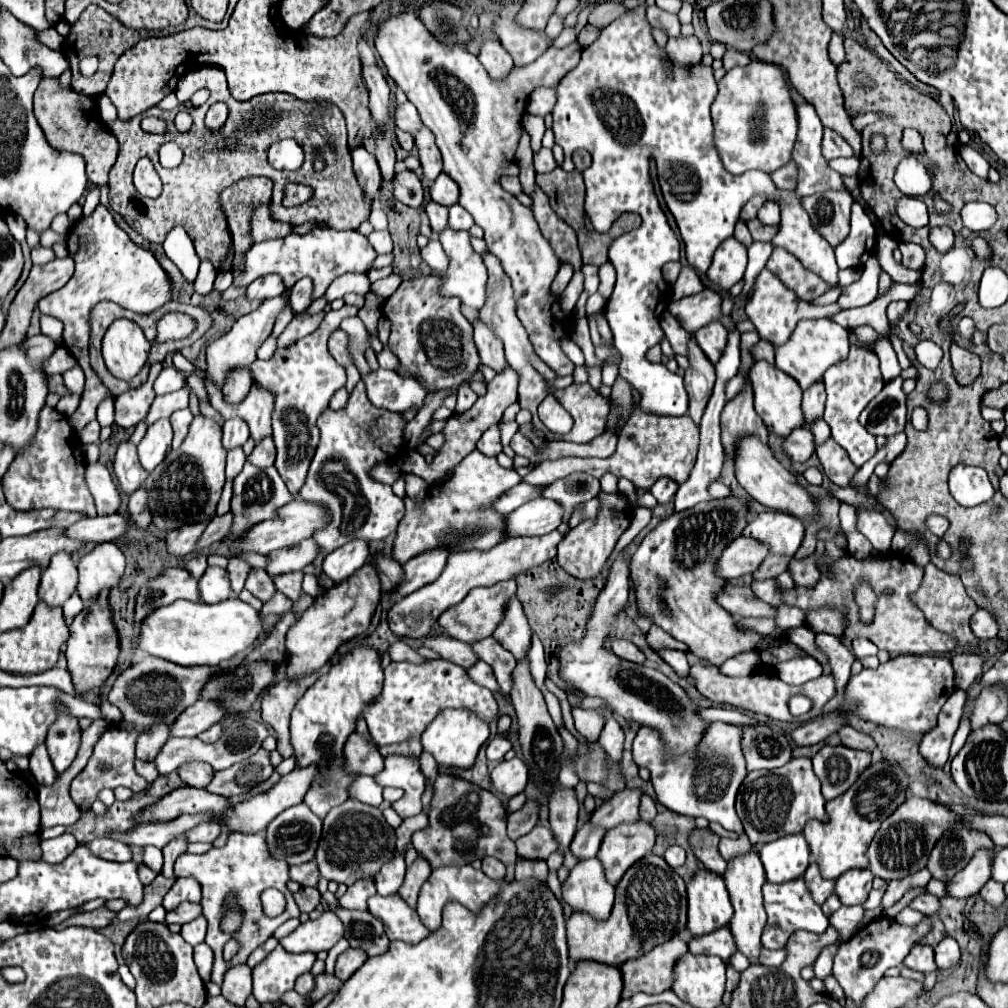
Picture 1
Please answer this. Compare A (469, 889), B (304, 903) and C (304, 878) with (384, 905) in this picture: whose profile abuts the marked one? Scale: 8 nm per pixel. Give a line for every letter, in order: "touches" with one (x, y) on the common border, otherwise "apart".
A: touches (421, 920)
B: apart
C: apart

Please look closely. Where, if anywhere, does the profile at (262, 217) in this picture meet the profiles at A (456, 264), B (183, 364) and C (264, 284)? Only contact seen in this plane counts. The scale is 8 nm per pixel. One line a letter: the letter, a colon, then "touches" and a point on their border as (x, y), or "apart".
A: apart
B: apart
C: apart

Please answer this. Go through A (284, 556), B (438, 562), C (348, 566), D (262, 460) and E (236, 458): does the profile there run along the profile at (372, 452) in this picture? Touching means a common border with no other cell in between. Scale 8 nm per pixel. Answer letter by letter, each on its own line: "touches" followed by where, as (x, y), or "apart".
A: touches (317, 544)
B: apart
C: touches (347, 543)
D: apart
E: apart

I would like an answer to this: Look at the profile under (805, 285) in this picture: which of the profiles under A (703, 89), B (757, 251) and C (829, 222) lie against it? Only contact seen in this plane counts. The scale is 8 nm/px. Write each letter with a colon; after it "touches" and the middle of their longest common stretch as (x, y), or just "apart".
A: touches (803, 265)
B: touches (768, 258)
C: apart

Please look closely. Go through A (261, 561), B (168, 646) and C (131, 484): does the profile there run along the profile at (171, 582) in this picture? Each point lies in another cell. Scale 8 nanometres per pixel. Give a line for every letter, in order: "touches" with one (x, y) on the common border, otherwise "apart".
A: apart
B: touches (166, 605)
C: apart

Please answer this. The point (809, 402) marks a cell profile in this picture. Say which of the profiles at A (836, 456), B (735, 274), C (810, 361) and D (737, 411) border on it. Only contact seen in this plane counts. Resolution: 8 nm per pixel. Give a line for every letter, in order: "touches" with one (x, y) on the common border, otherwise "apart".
A: apart
B: apart
C: touches (812, 384)
D: apart

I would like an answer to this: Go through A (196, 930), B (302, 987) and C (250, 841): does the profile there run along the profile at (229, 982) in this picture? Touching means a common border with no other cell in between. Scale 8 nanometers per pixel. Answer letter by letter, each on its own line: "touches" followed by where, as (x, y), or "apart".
A: apart
B: apart
C: touches (228, 968)

